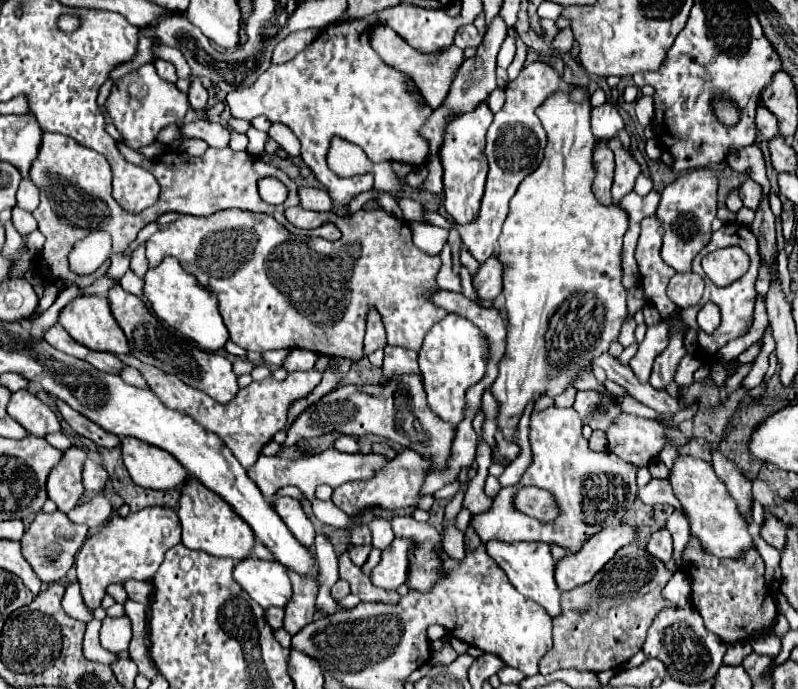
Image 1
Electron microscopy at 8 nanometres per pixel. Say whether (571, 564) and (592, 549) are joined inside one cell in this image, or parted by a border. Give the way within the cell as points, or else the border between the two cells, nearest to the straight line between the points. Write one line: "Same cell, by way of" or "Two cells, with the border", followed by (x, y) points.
Same cell, by way of (581, 560)

